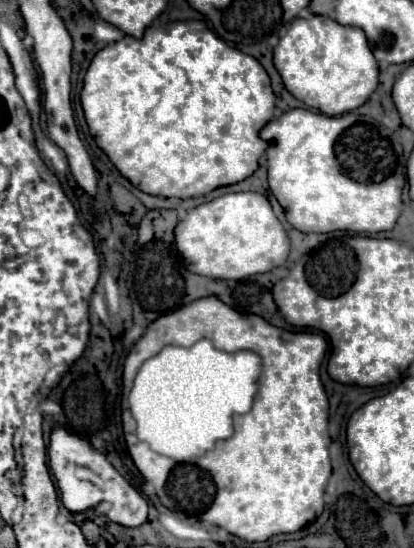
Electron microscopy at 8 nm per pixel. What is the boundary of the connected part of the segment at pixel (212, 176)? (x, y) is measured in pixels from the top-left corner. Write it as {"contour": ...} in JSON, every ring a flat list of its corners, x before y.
{"contour":[[177,21,177,23,171,23,169,27,163,27,163,29,149,27,141,39,133,39,133,37,125,35,121,41,115,41,113,45,107,45,101,51,97,51,87,73,85,73,85,79,83,79,81,107,83,107,91,137,107,153,107,157,113,161,113,165,121,171,123,177,127,177,143,193,185,199,185,197,205,195,205,193,209,193,217,187,223,187,223,185,239,183,257,171,259,157,267,149,265,141,261,141,261,137,259,137,259,131,273,117,275,93,271,89,271,81,269,81,267,71,261,67,261,63,255,57,229,47,223,39,219,39,213,31,209,31,209,27,203,21]]}

